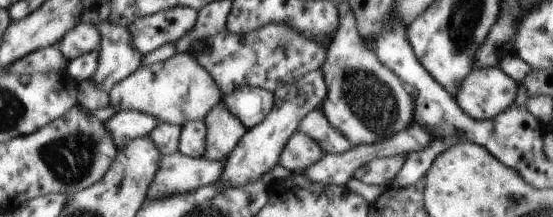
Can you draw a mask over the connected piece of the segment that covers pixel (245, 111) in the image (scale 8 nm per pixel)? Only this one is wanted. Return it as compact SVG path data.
M244 86L231 96L223 98L224 103L240 118L240 123L249 130L258 126L274 107L274 93Z

